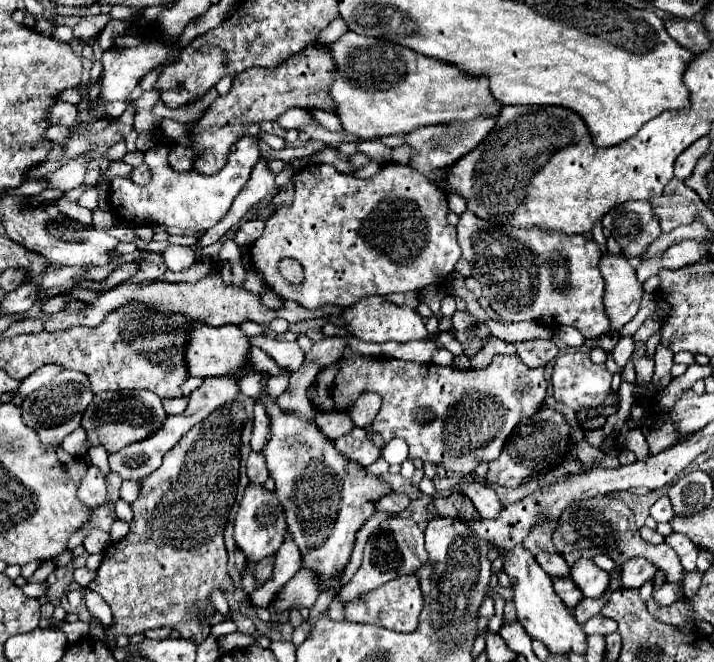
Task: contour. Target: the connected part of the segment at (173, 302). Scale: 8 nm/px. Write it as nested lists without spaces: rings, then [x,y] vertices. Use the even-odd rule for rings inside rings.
[[[212,273],[212,277],[204,277],[198,283],[162,283],[162,281],[150,281],[150,283],[122,283],[106,293],[102,293],[96,301],[88,303],[86,309],[82,309],[80,313],[66,313],[66,311],[58,311],[54,315],[48,315],[48,319],[44,321],[44,329],[46,331],[58,331],[58,329],[68,329],[74,325],[86,325],[86,327],[96,327],[102,323],[102,319],[106,317],[106,313],[124,307],[124,303],[128,301],[142,301],[148,307],[154,307],[158,311],[164,313],[188,313],[194,319],[200,319],[206,325],[214,325],[214,327],[222,327],[222,325],[240,325],[246,321],[254,321],[260,325],[268,325],[272,319],[282,317],[288,323],[298,323],[304,319],[316,319],[316,311],[304,309],[300,303],[296,301],[286,301],[280,309],[268,309],[262,305],[260,295],[254,295],[246,289],[240,287],[230,287],[222,281],[220,273]]]

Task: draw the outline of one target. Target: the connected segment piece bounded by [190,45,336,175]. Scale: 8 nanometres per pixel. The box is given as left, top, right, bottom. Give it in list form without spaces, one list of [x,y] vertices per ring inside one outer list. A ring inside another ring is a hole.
[[[314,47],[300,51],[296,57],[290,57],[276,69],[264,69],[264,67],[252,67],[240,75],[234,77],[232,89],[228,95],[218,97],[212,107],[204,113],[204,117],[190,127],[192,131],[192,149],[198,151],[198,159],[194,163],[194,169],[204,175],[218,173],[228,159],[228,149],[244,137],[244,129],[252,123],[262,121],[276,121],[284,111],[292,107],[300,109],[324,109],[334,111],[332,99],[328,97],[328,85],[332,83],[334,73],[332,57],[326,47]]]

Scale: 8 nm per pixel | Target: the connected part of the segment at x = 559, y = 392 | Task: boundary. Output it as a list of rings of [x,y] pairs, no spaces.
[[[576,351],[576,353],[570,353],[570,355],[560,355],[556,359],[554,373],[552,373],[554,397],[556,397],[556,401],[568,405],[574,411],[592,409],[592,407],[602,405],[602,401],[608,397],[608,393],[610,393],[610,379],[612,379],[612,375],[606,369],[606,365],[592,363],[588,351]]]

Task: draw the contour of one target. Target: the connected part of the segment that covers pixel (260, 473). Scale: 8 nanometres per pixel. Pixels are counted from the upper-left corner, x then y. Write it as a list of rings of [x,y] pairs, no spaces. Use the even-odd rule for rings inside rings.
[[[252,453],[248,457],[248,477],[250,477],[250,483],[256,483],[256,485],[262,485],[266,479],[268,479],[268,469],[264,465],[264,455],[262,453]]]

